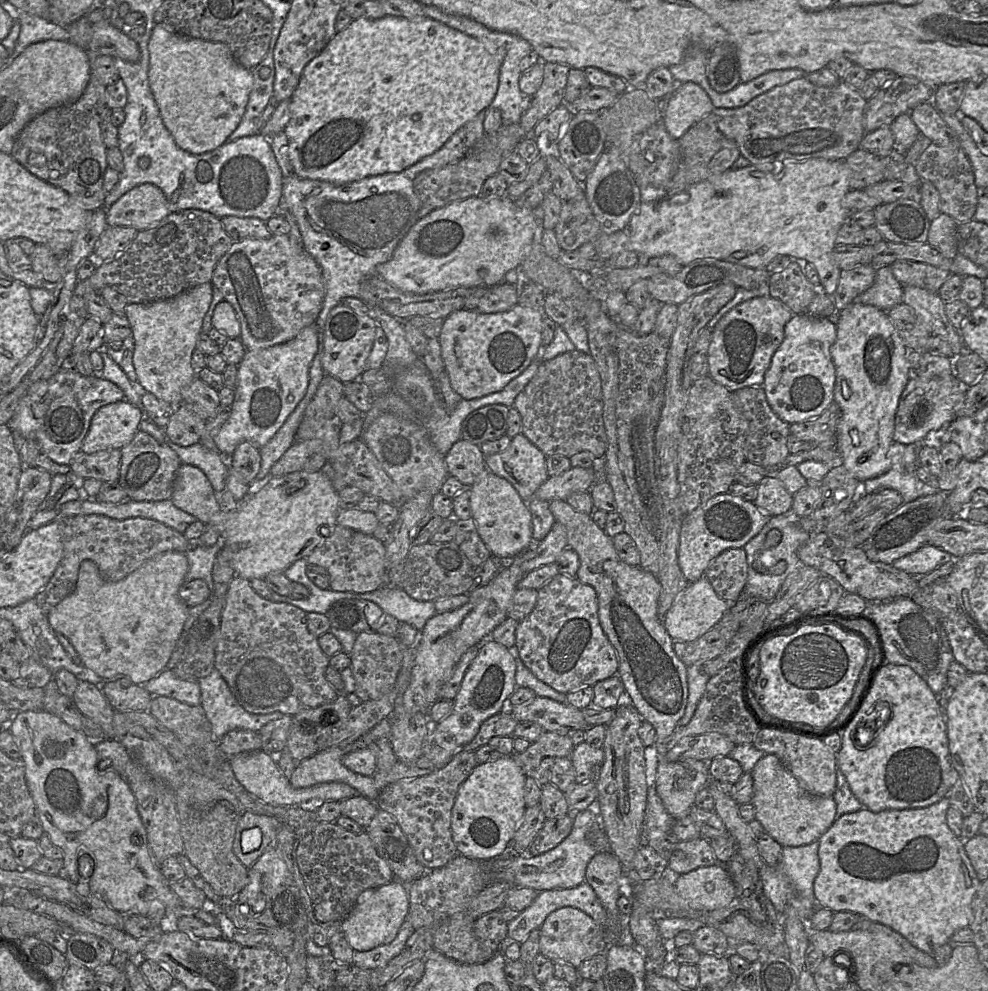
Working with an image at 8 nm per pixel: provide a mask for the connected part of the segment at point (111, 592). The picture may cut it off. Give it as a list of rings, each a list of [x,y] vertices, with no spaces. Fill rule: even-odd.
[[[167,551],[146,561],[142,566],[127,575],[122,580],[117,582],[108,582],[102,578],[96,563],[91,560],[85,560],[80,565],[77,583],[73,592],[59,602],[47,614],[49,624],[55,633],[63,634],[69,639],[78,652],[82,665],[95,672],[104,680],[114,681],[117,679],[128,678],[134,684],[144,685],[149,680],[158,676],[166,668],[176,643],[181,635],[184,623],[188,617],[189,607],[180,599],[178,595],[180,587],[185,582],[185,576],[188,569],[189,562],[185,553],[178,551]]]

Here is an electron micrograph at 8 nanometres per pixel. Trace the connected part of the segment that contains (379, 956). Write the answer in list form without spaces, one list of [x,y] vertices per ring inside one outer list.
[[[406,918],[395,939],[385,945],[368,951],[354,951],[353,964],[364,969],[385,967],[404,948],[408,938],[415,932],[411,922]]]

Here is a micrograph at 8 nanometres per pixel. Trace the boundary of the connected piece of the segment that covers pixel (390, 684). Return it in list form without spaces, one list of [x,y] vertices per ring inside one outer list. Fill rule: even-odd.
[[[360,632],[349,654],[352,675],[355,680],[354,693],[362,702],[378,700],[395,687],[397,675],[402,667],[402,646],[396,637],[378,632]]]

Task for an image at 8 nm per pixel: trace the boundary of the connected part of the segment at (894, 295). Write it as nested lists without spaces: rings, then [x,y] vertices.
[[[885,266],[877,270],[873,285],[857,296],[854,302],[888,311],[903,303],[903,286],[894,277],[890,266]]]

